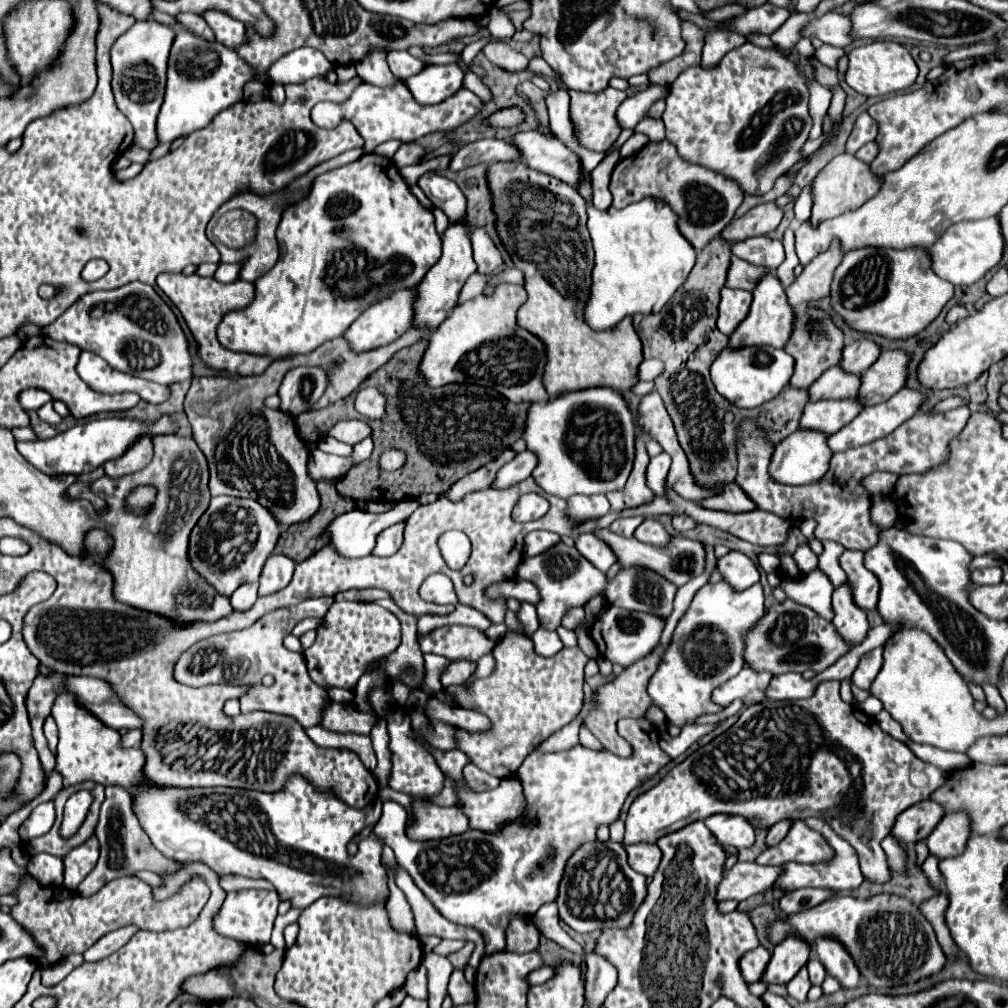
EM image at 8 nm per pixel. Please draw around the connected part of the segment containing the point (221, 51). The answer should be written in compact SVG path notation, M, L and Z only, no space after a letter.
M177 32L167 70L167 92L157 118L157 144L173 142L205 128L219 112L243 100L243 84L253 80L251 68L227 46L205 42L191 32Z

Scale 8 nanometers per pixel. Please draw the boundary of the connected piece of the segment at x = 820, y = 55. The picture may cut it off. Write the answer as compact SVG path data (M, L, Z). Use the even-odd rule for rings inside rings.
M823 44L815 51L816 58L824 65L837 69L837 60L845 54L842 48L833 47L828 44Z

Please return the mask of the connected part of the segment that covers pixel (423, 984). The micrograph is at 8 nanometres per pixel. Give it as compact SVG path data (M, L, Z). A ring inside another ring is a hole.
M425 968L413 970L413 972L407 976L407 982L405 982L403 990L405 990L409 996L427 1000L427 970L425 970Z

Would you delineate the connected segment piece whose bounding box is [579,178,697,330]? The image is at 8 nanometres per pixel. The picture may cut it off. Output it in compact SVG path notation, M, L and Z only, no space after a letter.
M583 178L583 188L579 188L579 192L587 200L589 228L591 228L593 248L595 248L593 284L591 284L589 300L583 310L585 322L593 330L609 330L609 328L617 326L625 316L635 316L635 314L647 316L647 314L661 312L663 306L673 298L673 294L685 284L691 268L695 266L695 256L697 256L695 248L679 232L675 212L661 200L651 200L651 198L631 204L623 210L609 208L607 212L599 212L591 204L591 186L589 186L587 178Z

